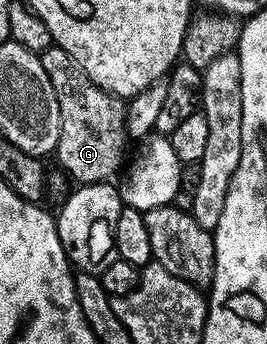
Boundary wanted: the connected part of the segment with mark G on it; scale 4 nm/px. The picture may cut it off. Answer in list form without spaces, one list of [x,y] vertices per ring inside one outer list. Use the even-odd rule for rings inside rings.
[[[53,46],[39,53],[39,58],[42,70],[50,74],[50,86],[54,86],[54,94],[58,98],[60,137],[56,143],[54,156],[55,159],[60,159],[59,167],[69,177],[72,175],[77,185],[103,184],[111,181],[112,175],[120,167],[120,171],[125,167],[124,147],[130,144],[125,101],[99,88],[72,61],[66,50]]]

